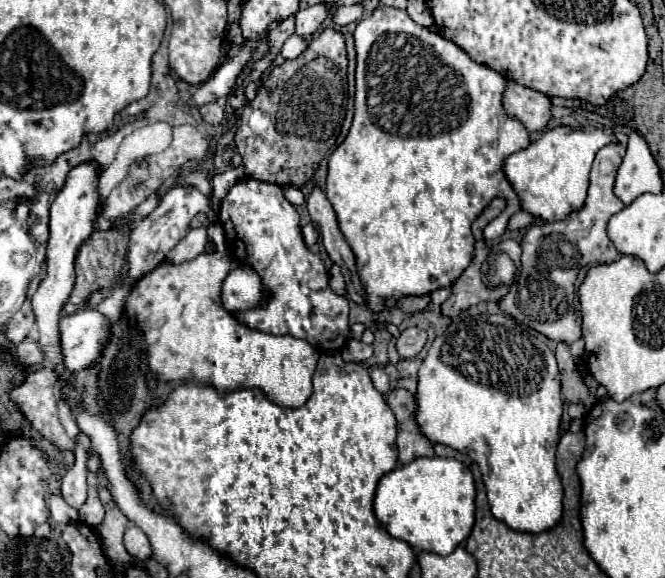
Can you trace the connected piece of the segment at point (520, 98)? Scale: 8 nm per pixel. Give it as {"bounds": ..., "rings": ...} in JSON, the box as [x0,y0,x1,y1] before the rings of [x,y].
{"bounds":[504,81,550,131],"rings":[[[506,81],[504,111],[508,117],[520,121],[528,131],[542,131],[550,119],[550,99],[530,87]]]}

